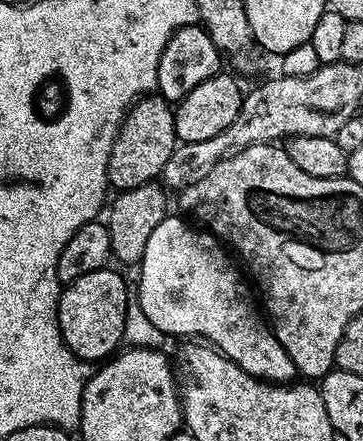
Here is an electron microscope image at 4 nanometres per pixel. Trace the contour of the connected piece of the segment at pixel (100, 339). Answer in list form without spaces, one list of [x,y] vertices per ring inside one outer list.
[[[110,270],[93,271],[84,273],[84,277],[76,277],[76,281],[61,288],[58,296],[58,328],[67,349],[78,360],[105,361],[119,350],[118,343],[123,342],[126,312],[131,306],[132,295],[126,292],[125,281]]]

